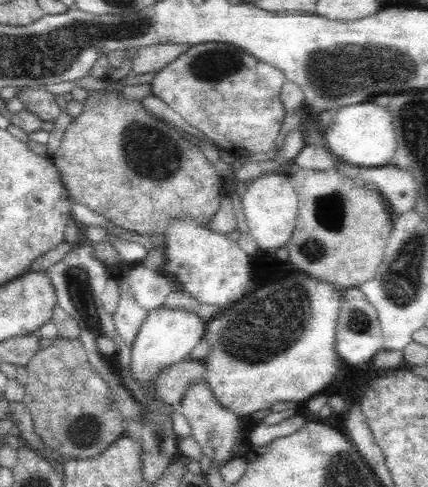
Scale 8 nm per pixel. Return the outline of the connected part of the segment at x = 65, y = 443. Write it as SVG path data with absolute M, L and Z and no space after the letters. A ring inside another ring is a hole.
M62 336L53 338L53 344L43 348L33 356L26 364L28 378L24 387L22 403L29 409L33 419L34 431L43 439L43 442L52 449L58 450L62 456L71 458L91 458L101 454L109 444L113 444L117 438L125 434L125 424L121 413L118 411L115 401L112 399L110 388L104 378L91 368L86 350L78 339L69 340ZM83 414L83 444L73 444L69 440L69 426L77 424Z

